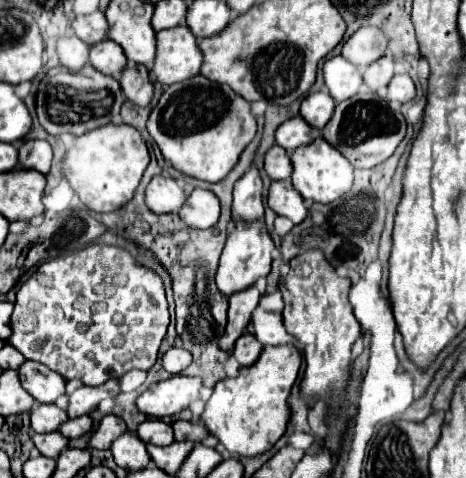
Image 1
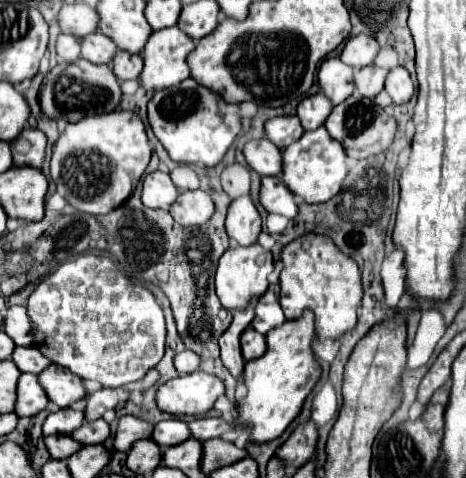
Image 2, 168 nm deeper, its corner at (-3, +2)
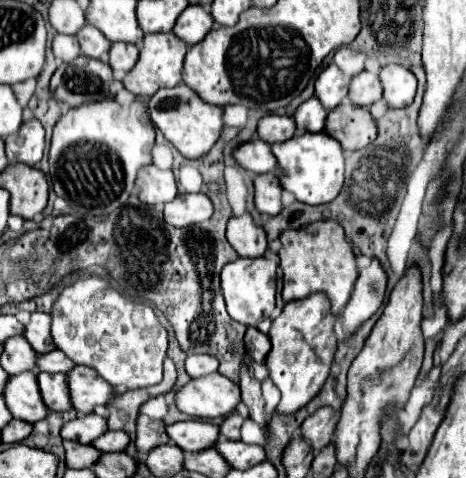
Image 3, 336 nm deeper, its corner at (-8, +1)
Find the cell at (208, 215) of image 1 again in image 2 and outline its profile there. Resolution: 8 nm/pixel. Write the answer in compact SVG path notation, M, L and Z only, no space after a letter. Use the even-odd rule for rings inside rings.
M199 188L193 192L183 192L169 212L181 226L201 226L213 216L213 208L211 194Z

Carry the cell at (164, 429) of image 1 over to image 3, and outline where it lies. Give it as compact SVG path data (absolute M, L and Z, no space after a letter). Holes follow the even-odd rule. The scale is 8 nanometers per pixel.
M180 421L166 427L174 445L182 447L186 453L198 453L210 449L218 443L220 427L206 421Z

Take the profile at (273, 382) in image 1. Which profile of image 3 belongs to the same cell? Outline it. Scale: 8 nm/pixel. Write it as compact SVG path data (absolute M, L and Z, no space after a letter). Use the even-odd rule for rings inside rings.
M314 293L304 299L286 303L282 313L272 321L268 333L272 341L272 349L268 353L266 365L270 369L270 379L282 391L282 399L276 407L278 413L298 411L322 389L338 347L338 339L334 335L334 323L336 323L336 315L332 313L330 299L324 293Z

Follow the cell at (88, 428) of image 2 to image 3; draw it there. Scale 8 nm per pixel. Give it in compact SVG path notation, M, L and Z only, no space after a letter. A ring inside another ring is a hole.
M106 431L92 445L102 453L116 453L116 451L124 451L128 447L128 443L130 443L130 437L124 431Z

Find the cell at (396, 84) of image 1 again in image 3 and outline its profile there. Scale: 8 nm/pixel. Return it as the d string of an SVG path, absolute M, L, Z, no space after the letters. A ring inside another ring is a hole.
M390 63L380 69L382 97L388 107L406 107L414 101L416 95L416 77L402 65Z

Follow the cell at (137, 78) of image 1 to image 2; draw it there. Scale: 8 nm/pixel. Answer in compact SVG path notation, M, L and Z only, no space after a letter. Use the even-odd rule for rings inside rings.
M117 52L113 60L113 72L115 76L123 80L139 80L143 70L143 58L139 54L127 54L127 52Z

